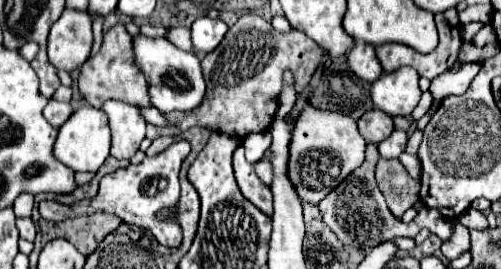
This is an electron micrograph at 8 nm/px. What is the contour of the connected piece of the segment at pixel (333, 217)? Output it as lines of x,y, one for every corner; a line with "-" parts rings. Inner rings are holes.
375,143
367,145
365,151
365,161
363,165
353,171
345,181
341,181
321,203
319,203
319,211
323,215
323,221
331,227
331,231
339,237
339,241
345,247
355,247
355,249
371,249
377,247
379,243
387,241
387,239
397,239
397,237
415,237
423,227
427,227
431,233
435,233
441,239
447,239
451,235
453,223
445,217
441,217
437,211
429,209
429,207
421,207
421,211
417,213
417,217
411,223
401,223
399,219
393,217
393,213
387,209
387,203
381,195
381,191
377,189
375,183
375,163
379,159
379,151

